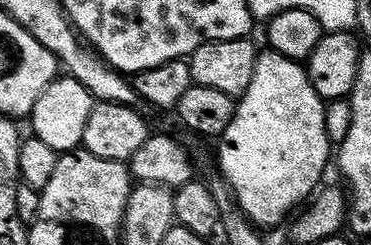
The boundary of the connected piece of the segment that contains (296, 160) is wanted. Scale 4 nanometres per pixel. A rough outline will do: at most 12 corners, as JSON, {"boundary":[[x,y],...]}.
{"boundary":[[270,51],[218,138],[239,212],[275,225],[333,153],[306,68]]}

